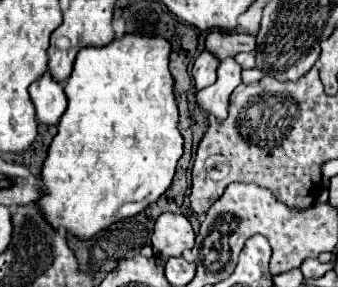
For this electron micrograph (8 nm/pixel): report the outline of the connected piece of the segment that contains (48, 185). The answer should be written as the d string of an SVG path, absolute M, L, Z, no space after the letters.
M126 35L104 47L86 47L80 51L64 89L48 73L30 85L30 99L38 121L44 125L56 125L60 121L40 171L44 191L34 203L54 229L64 227L74 237L86 241L112 223L138 215L172 185L176 163L182 157L182 135L178 131L178 109L172 93L174 81L168 71L168 55L170 43L162 37Z

